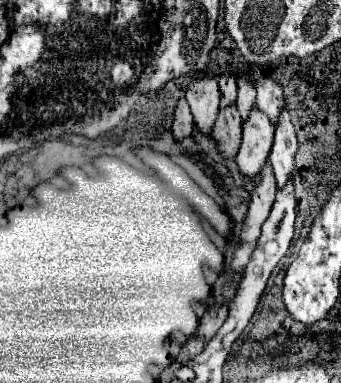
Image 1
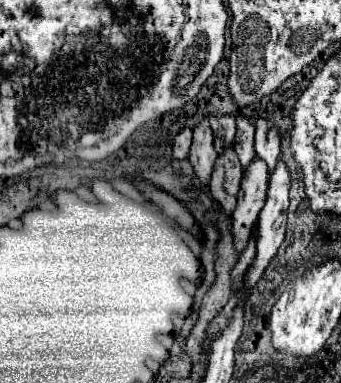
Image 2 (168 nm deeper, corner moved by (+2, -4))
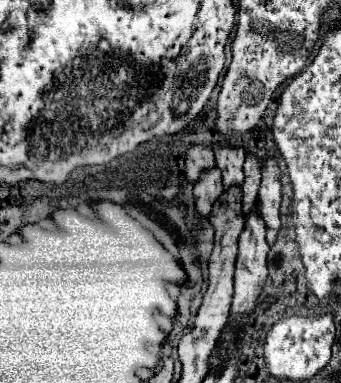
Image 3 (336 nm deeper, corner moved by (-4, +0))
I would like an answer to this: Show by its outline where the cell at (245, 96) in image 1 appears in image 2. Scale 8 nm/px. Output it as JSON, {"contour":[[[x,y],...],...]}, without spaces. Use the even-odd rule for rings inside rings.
{"contour":[[[236,116],[236,142],[234,148],[240,156],[242,168],[246,168],[252,158],[254,158],[254,126],[250,122],[250,118],[246,116]]]}

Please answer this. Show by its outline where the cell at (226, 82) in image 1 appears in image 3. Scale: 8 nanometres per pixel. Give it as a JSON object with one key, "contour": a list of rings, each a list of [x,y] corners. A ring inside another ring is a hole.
{"contour":[[[214,146],[214,154],[216,154],[216,166],[222,170],[222,184],[224,188],[232,188],[232,186],[242,186],[244,182],[244,172],[242,172],[242,164],[244,164],[244,150],[238,148],[220,148]]]}

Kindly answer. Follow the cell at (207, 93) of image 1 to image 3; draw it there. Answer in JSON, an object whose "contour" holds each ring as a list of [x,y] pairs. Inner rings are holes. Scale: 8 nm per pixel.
{"contour":[[[218,168],[208,170],[202,174],[202,178],[194,184],[194,202],[196,202],[196,214],[200,218],[210,218],[212,204],[222,196],[222,174]]]}

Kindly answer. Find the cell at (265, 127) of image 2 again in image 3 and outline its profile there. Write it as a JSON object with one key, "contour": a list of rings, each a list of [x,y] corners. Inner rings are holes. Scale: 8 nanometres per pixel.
{"contour":[[[268,160],[262,168],[262,184],[258,192],[258,214],[262,216],[266,224],[266,240],[272,246],[276,240],[276,234],[280,230],[280,170],[274,160]]]}

